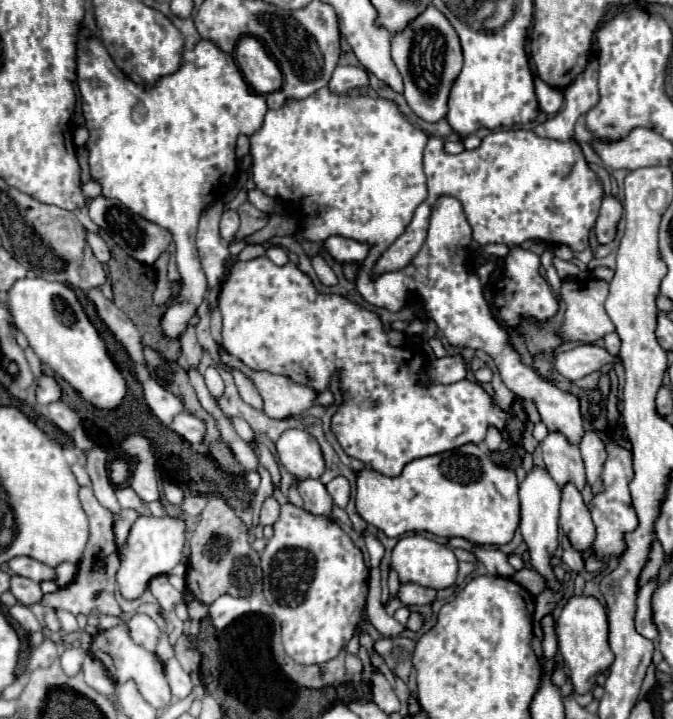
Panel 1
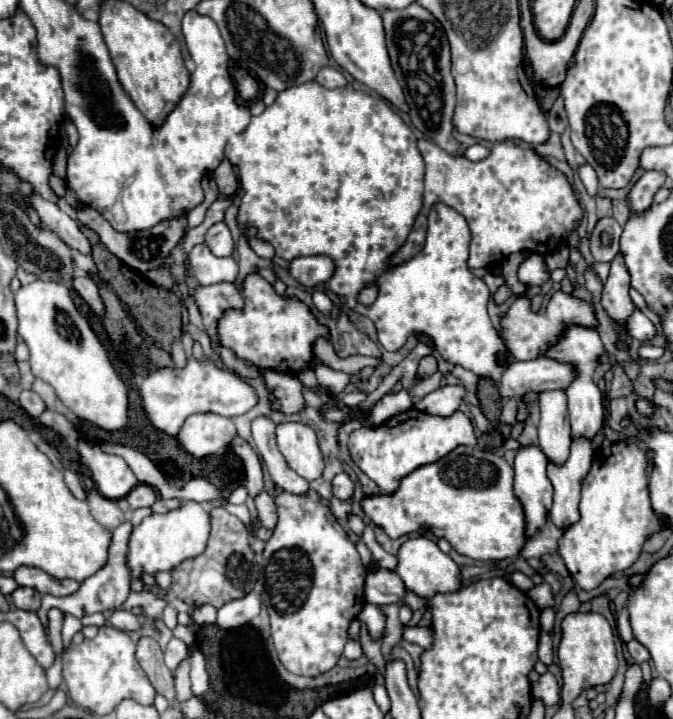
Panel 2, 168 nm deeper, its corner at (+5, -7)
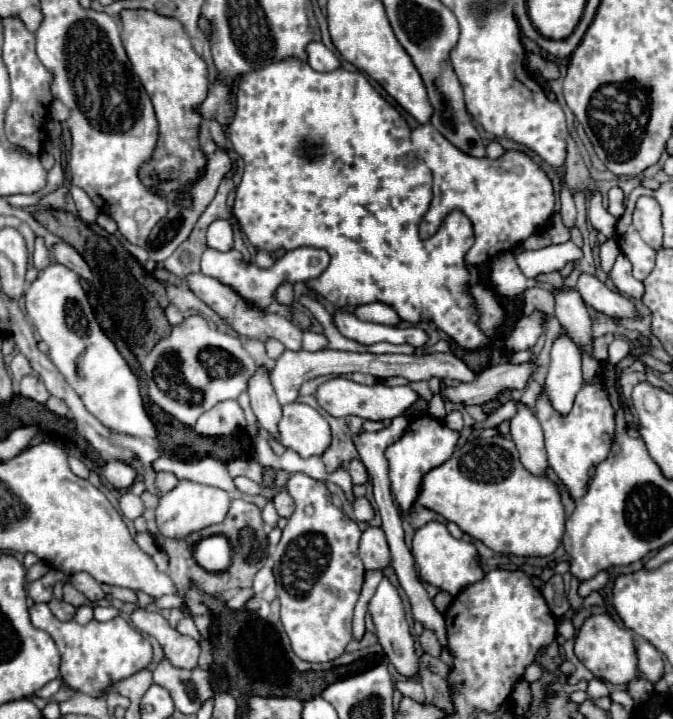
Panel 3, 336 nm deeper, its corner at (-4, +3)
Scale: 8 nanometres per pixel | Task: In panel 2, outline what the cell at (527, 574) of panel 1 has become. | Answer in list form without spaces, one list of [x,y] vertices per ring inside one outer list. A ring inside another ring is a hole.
[[[541,582],[541,584],[533,586],[531,590],[527,590],[527,596],[529,596],[539,608],[549,608],[549,606],[555,604],[555,600],[553,600],[553,592],[551,592],[549,584],[545,584],[545,582]]]

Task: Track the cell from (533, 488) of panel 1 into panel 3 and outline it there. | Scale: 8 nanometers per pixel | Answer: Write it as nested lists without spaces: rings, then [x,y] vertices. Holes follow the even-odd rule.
[[[516,402],[516,414],[510,418],[510,436],[520,452],[520,462],[532,474],[546,474],[544,432],[536,414],[522,402]]]

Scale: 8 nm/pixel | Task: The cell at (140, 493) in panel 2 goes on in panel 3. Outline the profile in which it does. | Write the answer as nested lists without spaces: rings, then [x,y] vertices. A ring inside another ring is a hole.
[[[158,472],[158,476],[156,476],[156,486],[158,486],[158,490],[160,490],[162,494],[170,492],[176,484],[178,484],[178,478],[176,478],[172,472]]]

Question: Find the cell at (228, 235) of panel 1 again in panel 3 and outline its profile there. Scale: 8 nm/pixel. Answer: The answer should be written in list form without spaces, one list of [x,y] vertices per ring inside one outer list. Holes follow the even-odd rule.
[[[216,220],[208,228],[208,248],[218,252],[228,252],[234,246],[234,232],[228,220]]]

